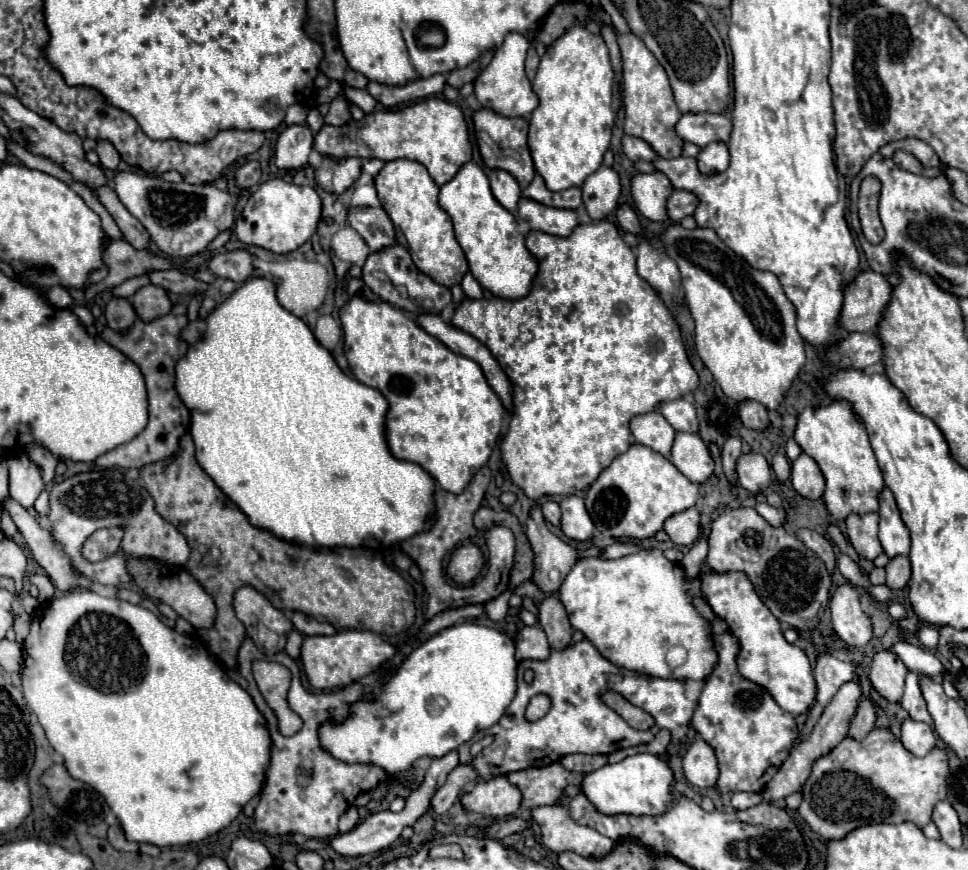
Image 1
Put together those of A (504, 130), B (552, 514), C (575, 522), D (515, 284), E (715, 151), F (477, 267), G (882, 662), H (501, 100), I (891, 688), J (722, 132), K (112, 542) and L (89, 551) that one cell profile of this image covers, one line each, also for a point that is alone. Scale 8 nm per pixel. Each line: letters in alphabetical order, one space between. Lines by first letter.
A
B
C
D F
E
G I
H
J
K L

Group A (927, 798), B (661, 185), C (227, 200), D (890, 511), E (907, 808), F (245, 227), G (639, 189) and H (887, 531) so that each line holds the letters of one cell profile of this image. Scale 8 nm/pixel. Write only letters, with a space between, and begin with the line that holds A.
A E
B G
C
D H
F

